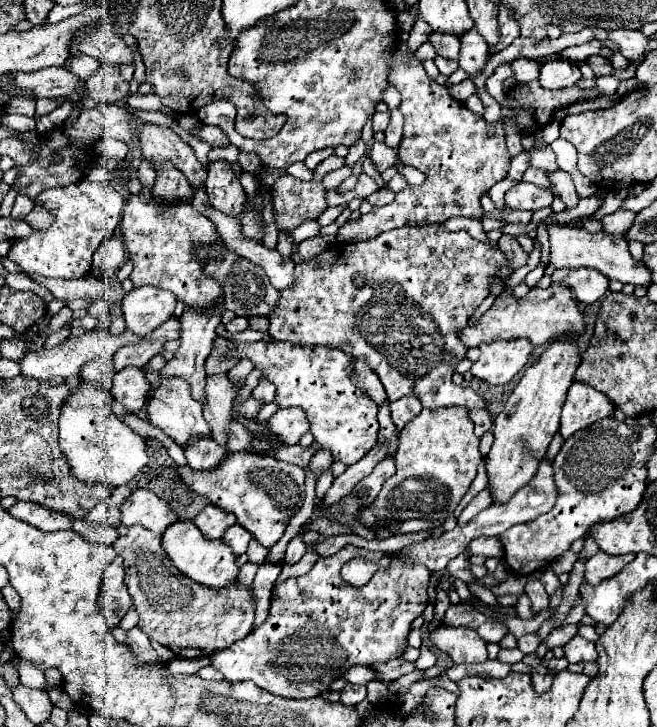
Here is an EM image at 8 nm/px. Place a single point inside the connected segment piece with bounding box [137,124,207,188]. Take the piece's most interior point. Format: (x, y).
(157, 142)

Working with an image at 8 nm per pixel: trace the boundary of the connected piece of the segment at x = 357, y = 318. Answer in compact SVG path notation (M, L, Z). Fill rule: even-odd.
M427 224L427 226L403 226L403 228L395 228L391 232L383 232L379 234L375 240L369 242L357 242L345 244L345 246L334 246L324 250L317 256L313 256L307 262L301 262L295 266L295 282L287 288L281 290L279 294L279 302L275 306L275 310L267 316L269 318L269 334L273 340L283 340L283 342L291 342L291 344L299 344L299 346L331 346L331 348L339 348L345 354L365 360L369 364L369 368L373 372L377 372L379 380L385 386L387 398L389 402L395 402L403 396L417 396L419 402L425 408L441 408L441 406L467 406L469 410L473 408L489 408L489 402L485 398L481 398L475 390L467 390L461 388L457 384L453 384L451 374L453 368L459 360L465 358L467 348L463 346L463 342L459 342L459 330L463 326L467 326L471 314L481 306L481 302L491 294L491 278L499 276L501 268L509 268L509 262L505 260L505 254L501 254L501 250L491 248L489 244L481 244L477 240L473 240L465 230L459 232L447 232L443 230L439 224Z

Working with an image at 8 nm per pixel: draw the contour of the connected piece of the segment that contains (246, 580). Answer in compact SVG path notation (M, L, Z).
M247 562L247 564L241 566L239 582L241 582L243 586L247 586L249 592L253 592L253 578L255 578L255 574L257 574L257 568L259 568L259 566L255 566L255 564L251 564L251 562Z

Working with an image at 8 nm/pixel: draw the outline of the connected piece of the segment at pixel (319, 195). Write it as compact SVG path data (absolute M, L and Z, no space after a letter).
M329 156L327 160L323 160L317 168L315 168L315 178L311 182L301 182L289 174L281 176L275 180L275 184L271 186L271 194L273 194L273 206L275 206L275 220L277 220L277 228L279 230L295 230L299 224L307 222L307 220L317 220L325 208L327 208L327 200L325 200L325 186L321 184L323 176L327 176L329 172L341 168L345 164L343 158L339 156Z

